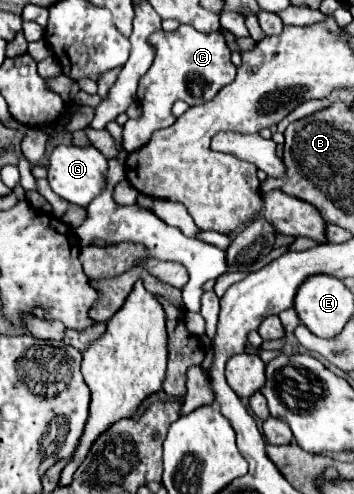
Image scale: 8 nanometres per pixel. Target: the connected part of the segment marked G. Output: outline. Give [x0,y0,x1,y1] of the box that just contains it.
[48,146,108,206]

